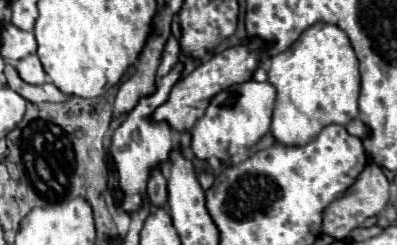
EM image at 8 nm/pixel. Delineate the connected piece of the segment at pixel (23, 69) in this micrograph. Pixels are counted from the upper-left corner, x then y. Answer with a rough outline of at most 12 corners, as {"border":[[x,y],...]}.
{"border":[[38,55],[16,63],[22,81],[30,85],[46,83],[46,73]]}

